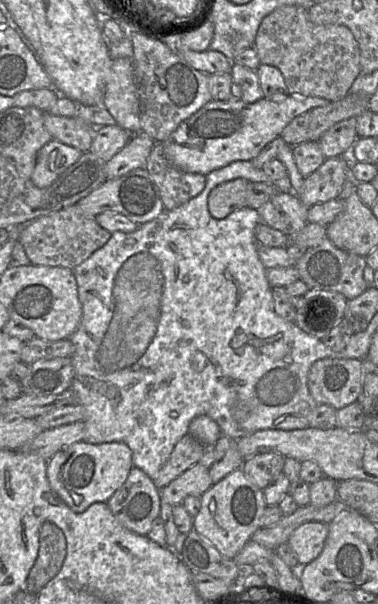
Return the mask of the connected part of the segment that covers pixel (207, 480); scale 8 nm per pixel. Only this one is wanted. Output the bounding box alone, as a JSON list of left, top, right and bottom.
[160,463,212,505]

